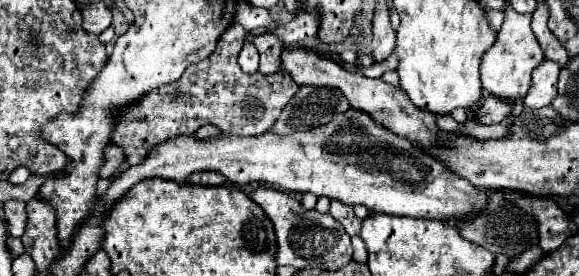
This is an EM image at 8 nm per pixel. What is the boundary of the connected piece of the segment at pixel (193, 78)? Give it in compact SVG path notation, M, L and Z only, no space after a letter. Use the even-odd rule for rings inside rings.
M235 22L225 30L209 58L191 64L177 82L151 90L137 102L129 102L129 106L119 112L115 130L111 130L111 144L123 150L127 164L139 164L155 144L175 136L195 134L203 124L215 124L221 134L235 136L257 136L273 128L279 112L289 104L293 94L297 94L299 86L285 72L271 76L261 72L245 74L237 64L245 36L245 28Z

